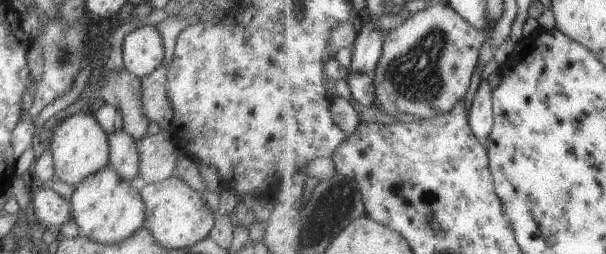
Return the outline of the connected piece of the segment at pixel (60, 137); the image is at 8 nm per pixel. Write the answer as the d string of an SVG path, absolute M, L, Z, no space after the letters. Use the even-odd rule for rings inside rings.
M80 110L65 117L52 130L50 150L54 164L53 176L74 186L83 178L108 165L108 138L91 110Z

